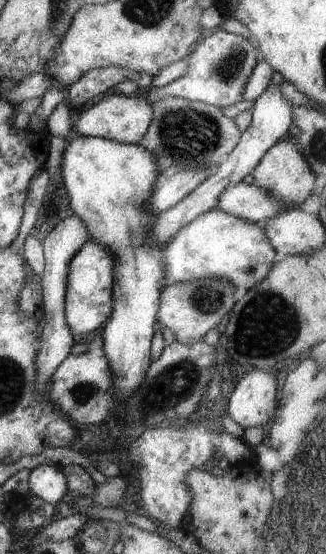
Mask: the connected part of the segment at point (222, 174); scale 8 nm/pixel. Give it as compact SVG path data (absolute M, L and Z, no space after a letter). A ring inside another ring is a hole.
M276 85L269 87L254 101L252 107L252 123L245 131L242 131L239 143L226 157L226 160L215 167L211 175L199 187L196 187L187 197L178 201L173 207L166 209L158 215L152 227L148 230L148 238L154 244L162 244L169 241L178 229L186 226L197 216L214 210L218 204L219 196L230 187L243 182L247 175L251 174L256 165L261 161L265 152L274 146L279 140L288 138L288 129L291 127L292 111L295 106L287 101Z

